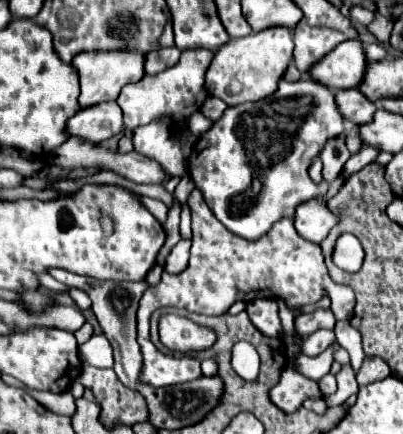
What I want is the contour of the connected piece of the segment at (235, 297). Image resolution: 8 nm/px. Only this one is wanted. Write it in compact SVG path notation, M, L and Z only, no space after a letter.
M193 189L189 197L189 207L193 215L193 247L191 259L183 273L163 275L155 287L149 287L139 303L139 323L137 341L143 351L143 371L139 383L151 387L167 387L177 383L187 383L201 377L201 361L195 357L169 357L151 343L149 339L149 317L159 307L181 307L203 315L223 315L235 301L249 301L255 297L271 297L287 303L291 311L299 311L307 303L317 303L323 295L333 301L333 313L337 319L349 319L355 307L355 295L351 287L339 285L329 279L327 265L323 261L323 251L317 243L303 239L295 227L293 219L281 219L255 241L233 235L211 215L207 203L203 203L203 193Z

